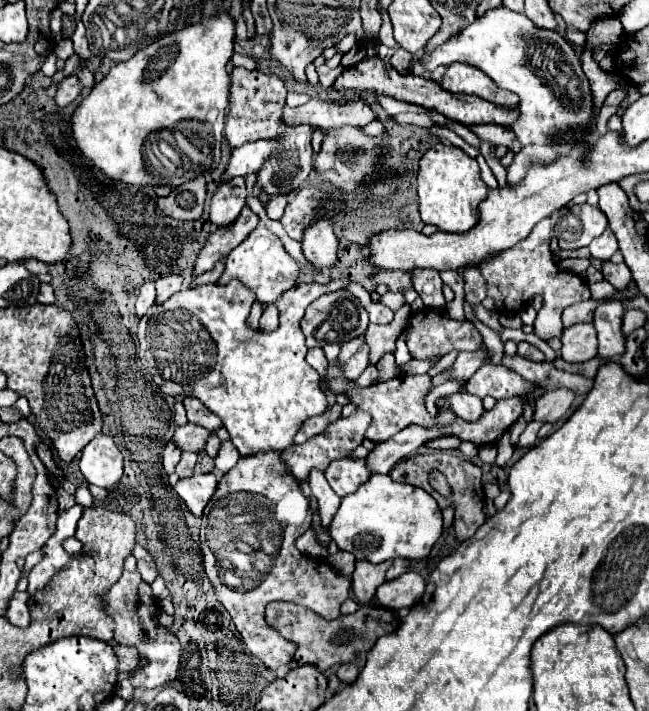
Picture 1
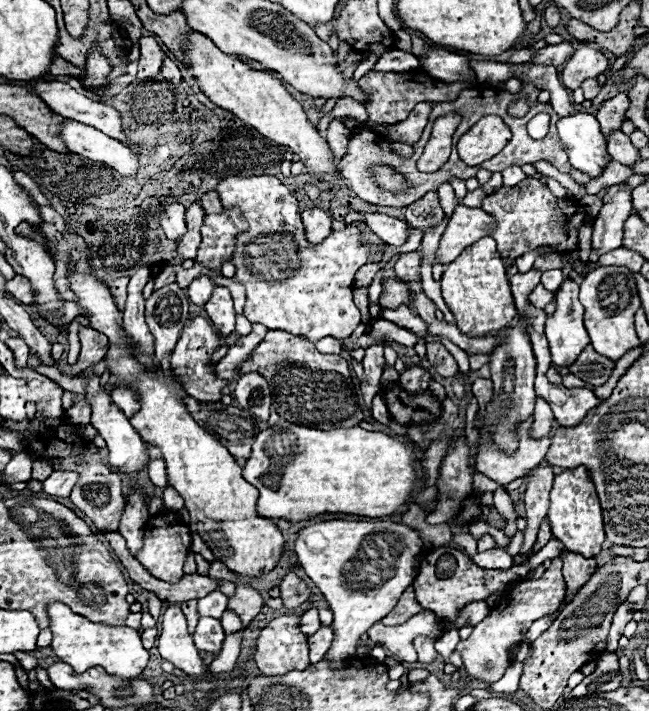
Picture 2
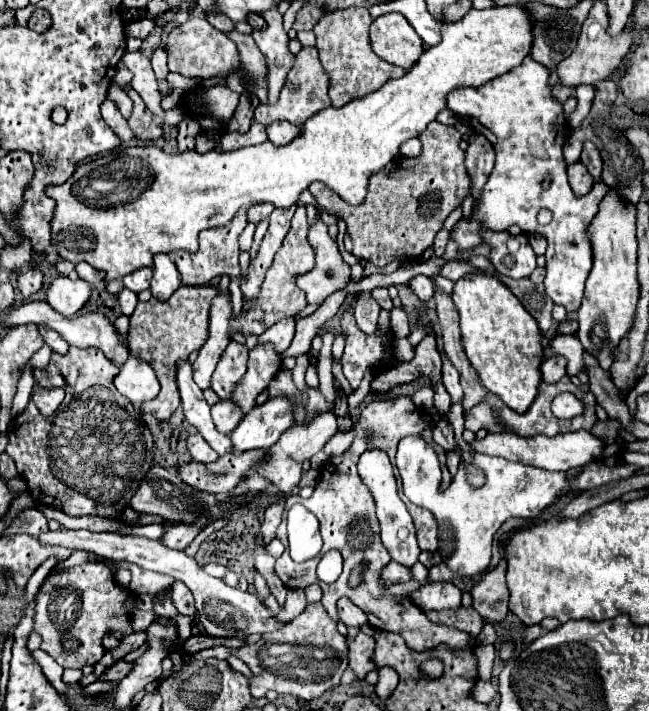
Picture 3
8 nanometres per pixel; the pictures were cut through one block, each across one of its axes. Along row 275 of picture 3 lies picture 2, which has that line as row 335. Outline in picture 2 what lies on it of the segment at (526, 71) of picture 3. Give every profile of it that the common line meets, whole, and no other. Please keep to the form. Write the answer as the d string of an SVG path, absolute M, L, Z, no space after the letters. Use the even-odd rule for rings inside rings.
M564 280L556 292L556 312L546 320L546 338L556 366L570 366L590 344L574 280Z

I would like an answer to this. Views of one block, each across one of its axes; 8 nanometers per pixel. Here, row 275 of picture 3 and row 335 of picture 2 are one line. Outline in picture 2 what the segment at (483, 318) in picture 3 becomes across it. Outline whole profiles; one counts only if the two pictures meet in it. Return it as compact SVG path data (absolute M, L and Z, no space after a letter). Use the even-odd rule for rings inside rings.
M484 236L464 248L462 254L446 266L440 282L442 296L456 318L456 326L468 336L488 336L494 330L506 328L516 318L506 268L492 236Z

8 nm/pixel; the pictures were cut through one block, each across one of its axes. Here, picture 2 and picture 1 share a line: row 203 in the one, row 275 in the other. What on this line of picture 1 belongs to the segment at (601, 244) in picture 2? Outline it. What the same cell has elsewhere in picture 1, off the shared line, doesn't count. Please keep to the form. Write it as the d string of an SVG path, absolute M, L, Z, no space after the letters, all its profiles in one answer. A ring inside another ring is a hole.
M604 262L604 266L602 266L602 274L604 274L604 280L608 280L608 282L610 282L614 288L618 288L618 290L626 288L628 282L632 280L632 276L630 276L630 268L628 268L624 262L620 262L620 264Z

